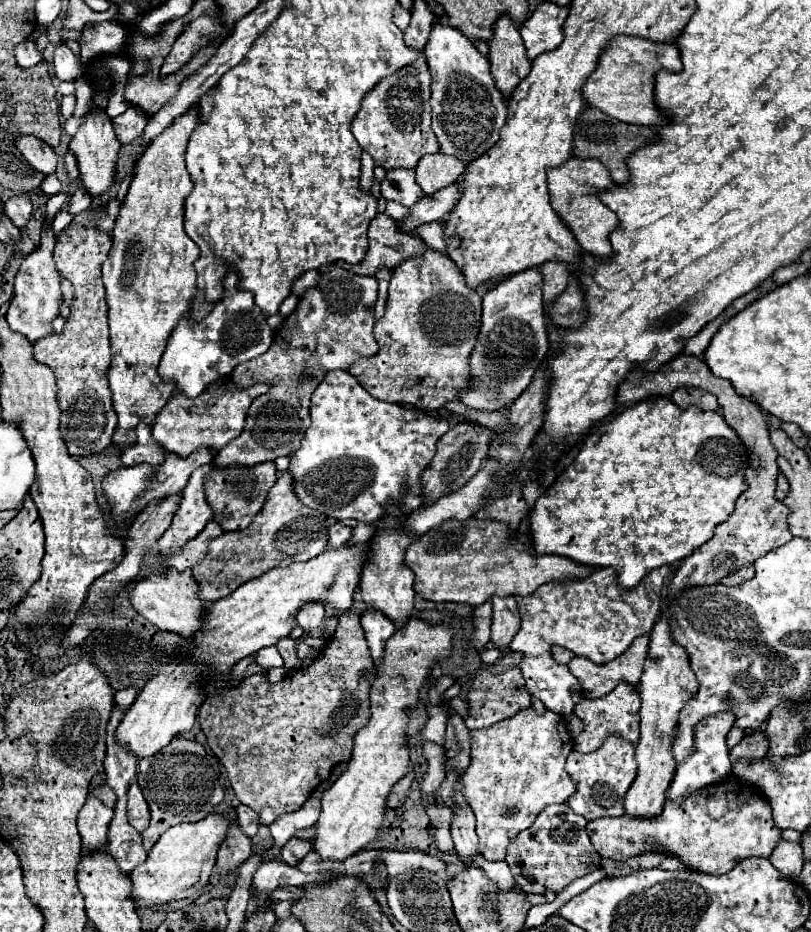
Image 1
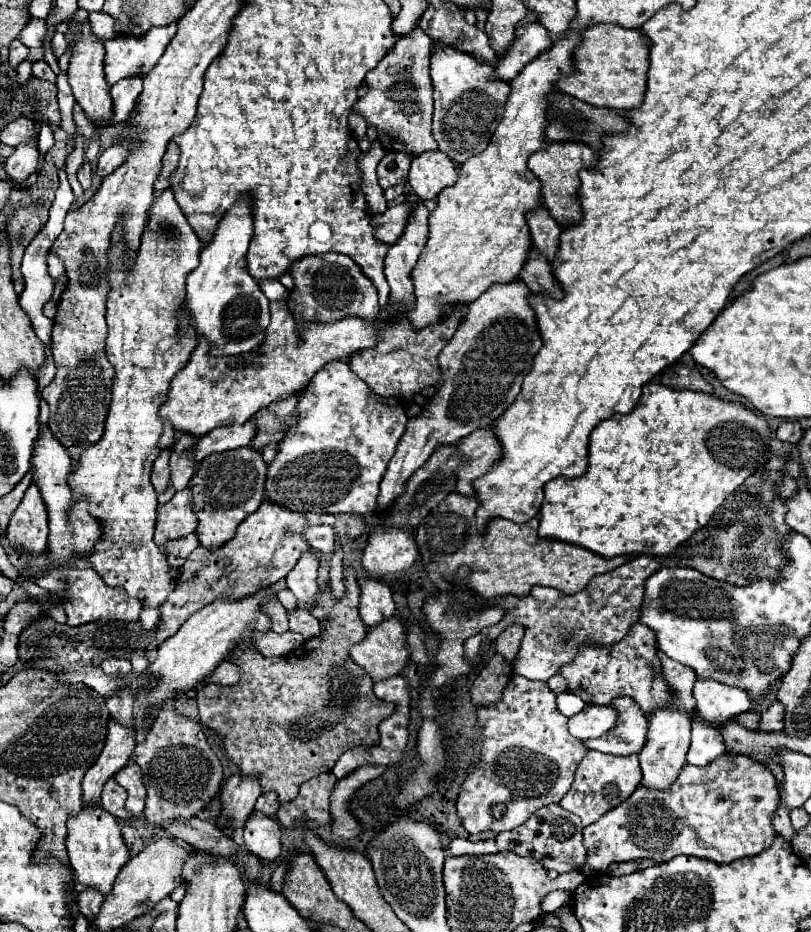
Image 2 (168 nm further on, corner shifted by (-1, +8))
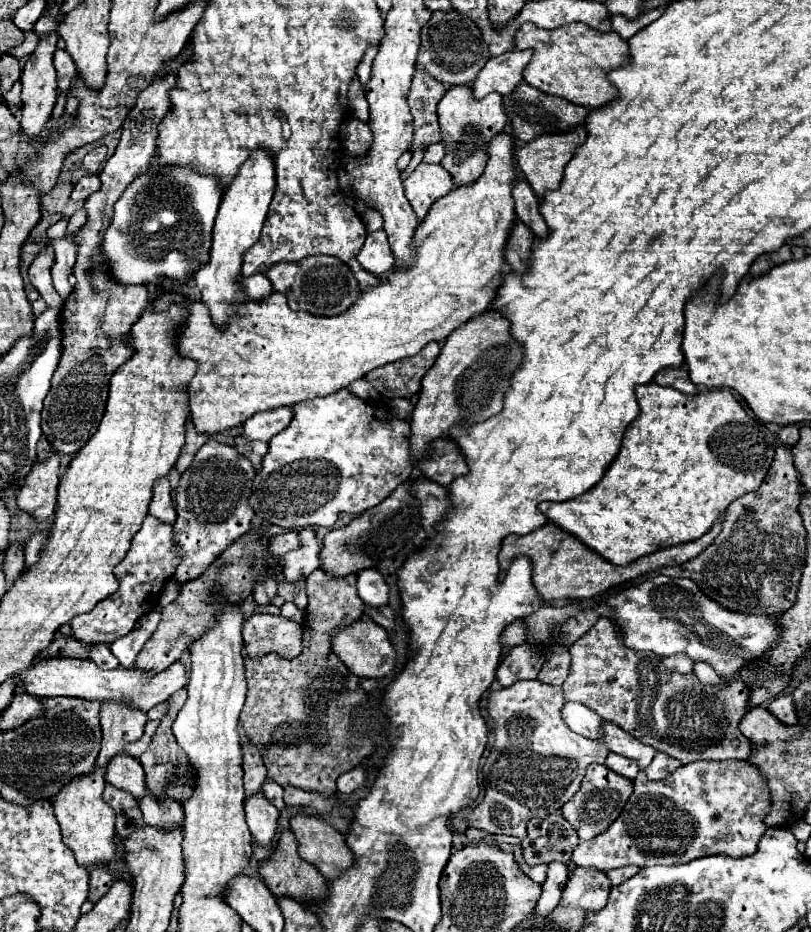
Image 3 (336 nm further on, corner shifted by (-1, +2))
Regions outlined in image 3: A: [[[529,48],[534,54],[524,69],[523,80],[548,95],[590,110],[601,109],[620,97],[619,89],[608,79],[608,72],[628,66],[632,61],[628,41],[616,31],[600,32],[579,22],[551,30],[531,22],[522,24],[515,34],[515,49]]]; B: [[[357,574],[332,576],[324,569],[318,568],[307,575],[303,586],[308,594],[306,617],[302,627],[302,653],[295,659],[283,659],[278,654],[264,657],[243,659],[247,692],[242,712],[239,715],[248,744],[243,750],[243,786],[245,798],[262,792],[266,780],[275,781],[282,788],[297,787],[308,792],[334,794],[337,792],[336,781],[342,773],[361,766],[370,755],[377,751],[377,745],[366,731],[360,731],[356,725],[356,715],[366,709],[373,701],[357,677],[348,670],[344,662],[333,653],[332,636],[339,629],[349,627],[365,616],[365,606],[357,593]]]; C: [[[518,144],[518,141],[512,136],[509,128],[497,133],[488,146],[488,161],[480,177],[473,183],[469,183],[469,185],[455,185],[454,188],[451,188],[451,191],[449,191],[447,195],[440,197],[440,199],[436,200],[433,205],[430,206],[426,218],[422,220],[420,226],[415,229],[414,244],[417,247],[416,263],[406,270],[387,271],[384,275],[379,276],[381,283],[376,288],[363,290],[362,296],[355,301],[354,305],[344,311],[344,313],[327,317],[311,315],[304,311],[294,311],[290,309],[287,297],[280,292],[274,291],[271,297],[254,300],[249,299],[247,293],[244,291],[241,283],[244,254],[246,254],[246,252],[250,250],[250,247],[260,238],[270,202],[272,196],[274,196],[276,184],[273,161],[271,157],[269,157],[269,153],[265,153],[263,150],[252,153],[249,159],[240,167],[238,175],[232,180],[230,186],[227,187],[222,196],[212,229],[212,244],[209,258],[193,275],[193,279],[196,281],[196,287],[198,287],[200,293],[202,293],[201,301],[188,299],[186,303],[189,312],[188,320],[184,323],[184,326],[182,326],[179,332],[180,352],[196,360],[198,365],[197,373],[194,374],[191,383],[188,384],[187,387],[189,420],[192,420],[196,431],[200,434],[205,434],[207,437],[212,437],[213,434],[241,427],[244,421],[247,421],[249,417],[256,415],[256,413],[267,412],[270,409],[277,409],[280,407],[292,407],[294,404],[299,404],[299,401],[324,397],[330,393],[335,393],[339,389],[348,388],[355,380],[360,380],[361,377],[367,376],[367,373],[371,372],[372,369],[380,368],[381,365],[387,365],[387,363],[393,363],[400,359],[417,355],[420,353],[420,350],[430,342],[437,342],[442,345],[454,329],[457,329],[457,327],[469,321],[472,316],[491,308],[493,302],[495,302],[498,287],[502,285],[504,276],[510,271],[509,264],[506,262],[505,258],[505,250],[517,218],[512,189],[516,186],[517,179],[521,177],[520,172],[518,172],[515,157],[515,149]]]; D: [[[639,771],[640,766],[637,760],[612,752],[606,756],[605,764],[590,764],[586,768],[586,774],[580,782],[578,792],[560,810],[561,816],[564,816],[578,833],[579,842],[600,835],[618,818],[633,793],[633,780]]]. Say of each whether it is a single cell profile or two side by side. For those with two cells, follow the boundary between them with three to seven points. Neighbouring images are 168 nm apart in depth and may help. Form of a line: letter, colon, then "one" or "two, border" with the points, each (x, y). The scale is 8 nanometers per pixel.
A: one
B: two, border (249, 743), (259, 752), (266, 770), (267, 779)
C: two, border (249, 300), (238, 308), (238, 315), (222, 329), (211, 322), (209, 313), (201, 301)
D: two, border (604, 764), (618, 772), (632, 780)

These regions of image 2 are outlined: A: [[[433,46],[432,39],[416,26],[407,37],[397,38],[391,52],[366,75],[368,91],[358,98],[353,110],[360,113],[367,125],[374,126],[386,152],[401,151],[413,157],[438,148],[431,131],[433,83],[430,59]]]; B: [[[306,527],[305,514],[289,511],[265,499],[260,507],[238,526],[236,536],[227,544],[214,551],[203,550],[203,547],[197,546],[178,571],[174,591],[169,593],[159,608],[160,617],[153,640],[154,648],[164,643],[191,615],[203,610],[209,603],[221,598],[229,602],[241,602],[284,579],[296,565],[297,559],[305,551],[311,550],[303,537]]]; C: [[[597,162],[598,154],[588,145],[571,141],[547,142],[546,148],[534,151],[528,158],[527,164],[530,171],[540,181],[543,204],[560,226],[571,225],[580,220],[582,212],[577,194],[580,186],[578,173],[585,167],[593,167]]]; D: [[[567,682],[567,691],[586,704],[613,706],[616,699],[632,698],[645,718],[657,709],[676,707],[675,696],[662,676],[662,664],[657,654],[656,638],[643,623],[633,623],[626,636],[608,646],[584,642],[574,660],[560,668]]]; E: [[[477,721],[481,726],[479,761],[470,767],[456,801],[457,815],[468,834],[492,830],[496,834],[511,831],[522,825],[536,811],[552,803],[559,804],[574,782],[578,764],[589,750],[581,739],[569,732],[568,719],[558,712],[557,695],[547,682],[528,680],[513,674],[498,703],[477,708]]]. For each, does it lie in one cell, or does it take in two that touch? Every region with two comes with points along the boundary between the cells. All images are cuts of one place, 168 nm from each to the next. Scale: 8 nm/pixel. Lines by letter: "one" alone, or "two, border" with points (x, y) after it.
A: one
B: one
C: one
D: one
E: one

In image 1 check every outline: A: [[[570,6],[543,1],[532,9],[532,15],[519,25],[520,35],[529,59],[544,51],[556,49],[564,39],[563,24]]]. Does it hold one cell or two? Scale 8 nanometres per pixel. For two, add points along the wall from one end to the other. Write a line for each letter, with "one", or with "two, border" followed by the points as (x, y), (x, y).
A: one

